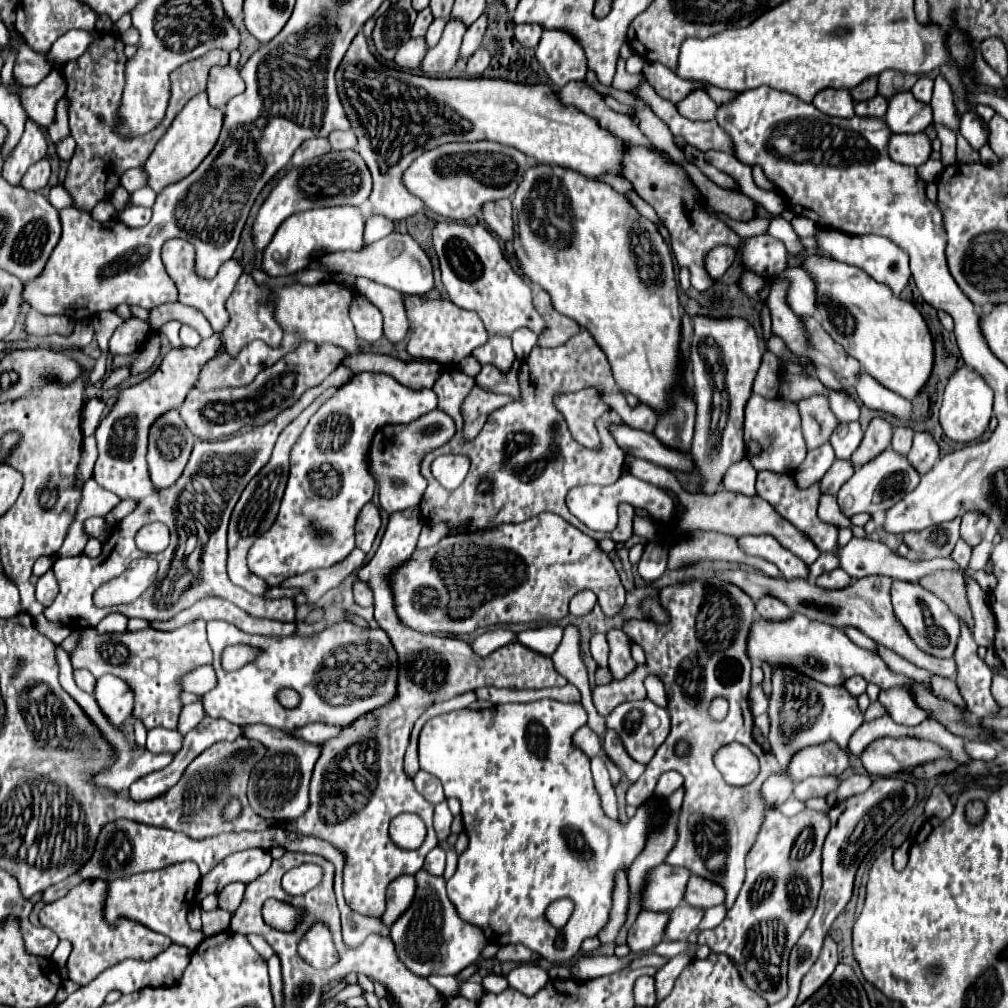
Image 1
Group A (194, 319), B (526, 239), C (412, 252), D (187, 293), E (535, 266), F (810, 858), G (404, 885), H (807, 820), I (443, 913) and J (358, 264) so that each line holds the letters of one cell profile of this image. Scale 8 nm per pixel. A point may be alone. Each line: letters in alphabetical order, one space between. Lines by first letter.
A
B E
C J
D
F H
G
I

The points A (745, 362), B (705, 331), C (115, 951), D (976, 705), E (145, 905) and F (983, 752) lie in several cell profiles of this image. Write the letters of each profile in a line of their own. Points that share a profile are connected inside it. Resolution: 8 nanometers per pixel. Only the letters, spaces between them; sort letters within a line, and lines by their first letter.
A B
C
D
E
F

